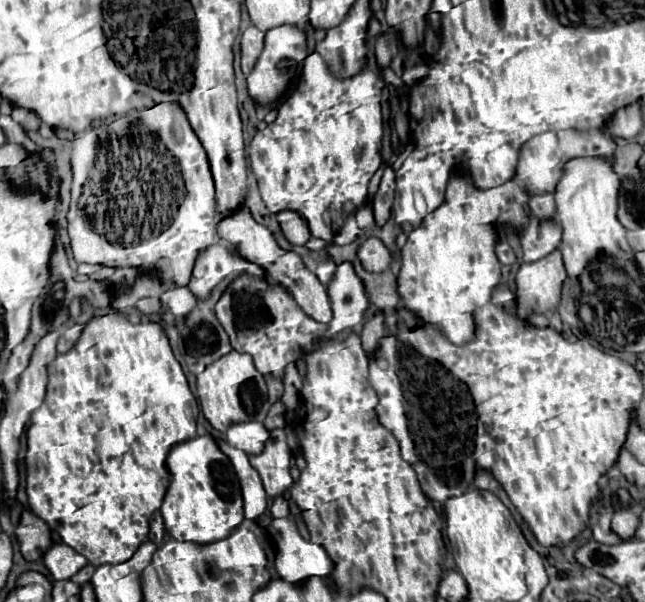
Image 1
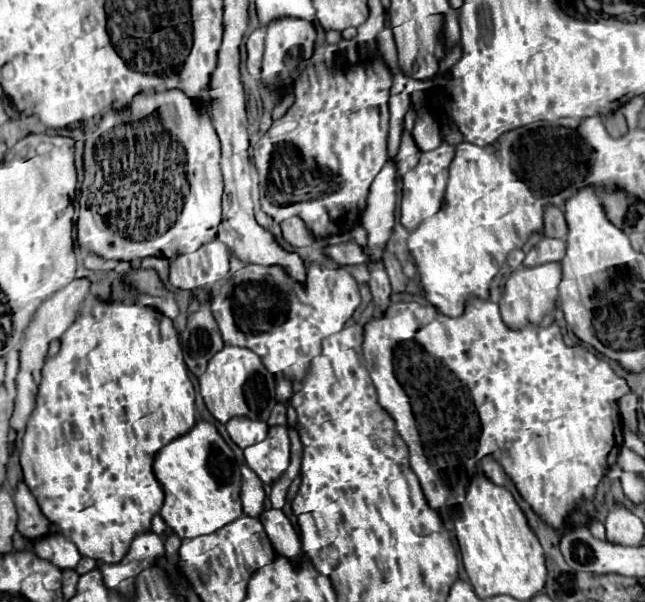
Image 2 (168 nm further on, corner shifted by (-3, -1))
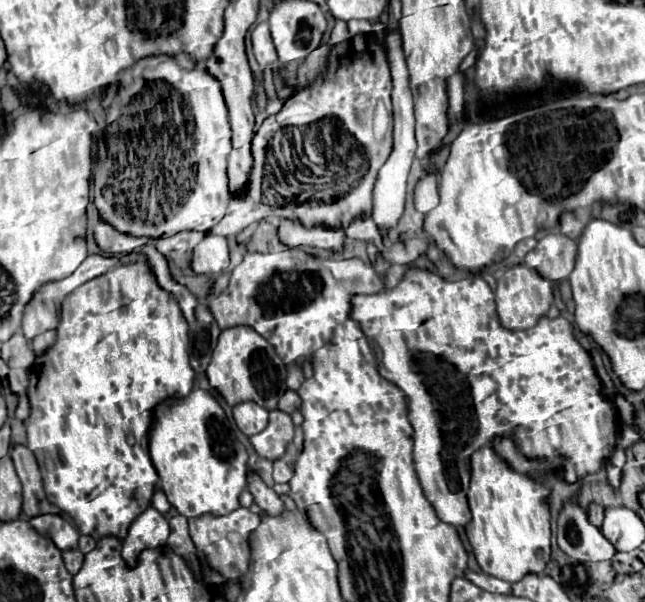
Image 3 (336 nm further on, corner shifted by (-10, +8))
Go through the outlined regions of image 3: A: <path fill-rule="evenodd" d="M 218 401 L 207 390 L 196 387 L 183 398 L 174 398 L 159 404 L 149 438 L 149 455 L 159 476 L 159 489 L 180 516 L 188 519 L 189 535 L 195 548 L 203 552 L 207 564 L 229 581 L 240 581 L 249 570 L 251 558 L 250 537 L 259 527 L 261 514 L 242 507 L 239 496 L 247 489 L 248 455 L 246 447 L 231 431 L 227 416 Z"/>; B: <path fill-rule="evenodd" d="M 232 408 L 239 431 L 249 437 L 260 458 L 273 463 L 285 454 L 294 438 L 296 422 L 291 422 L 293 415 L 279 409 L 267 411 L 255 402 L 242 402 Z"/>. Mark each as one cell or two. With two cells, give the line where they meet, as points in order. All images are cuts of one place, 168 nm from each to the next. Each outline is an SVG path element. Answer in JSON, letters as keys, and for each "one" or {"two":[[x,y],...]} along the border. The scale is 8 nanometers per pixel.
{"A":{"two":[[241,507],[237,507],[222,515],[203,513],[188,519]]},"B":{"two":[[269,411],[267,425],[249,437]]}}

